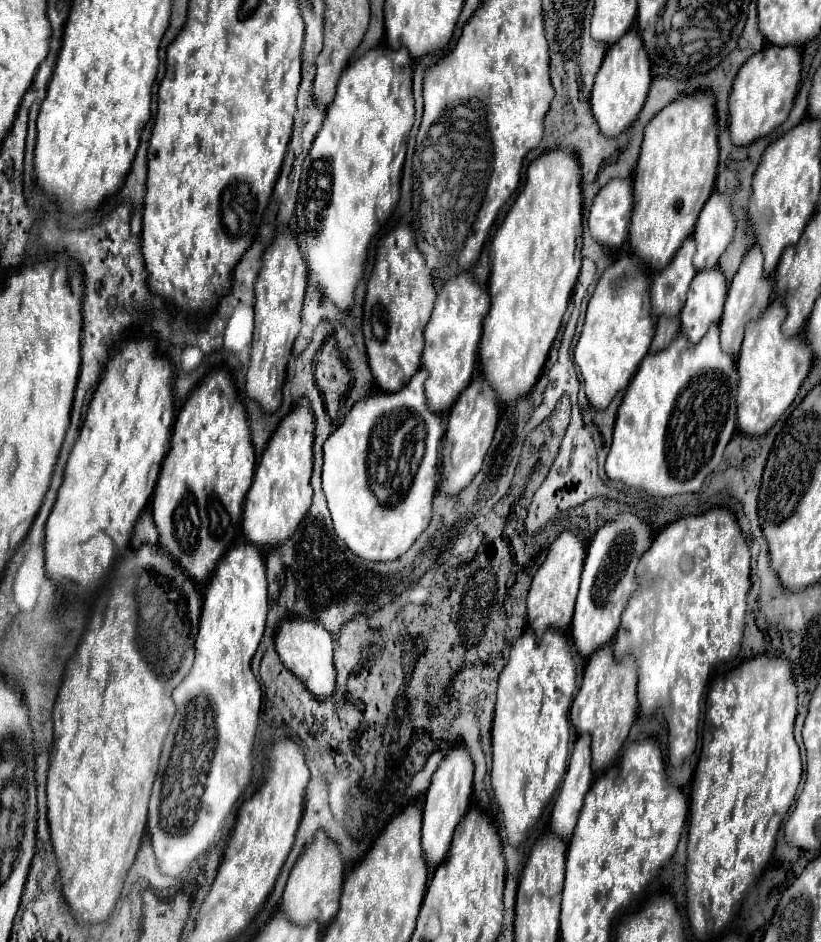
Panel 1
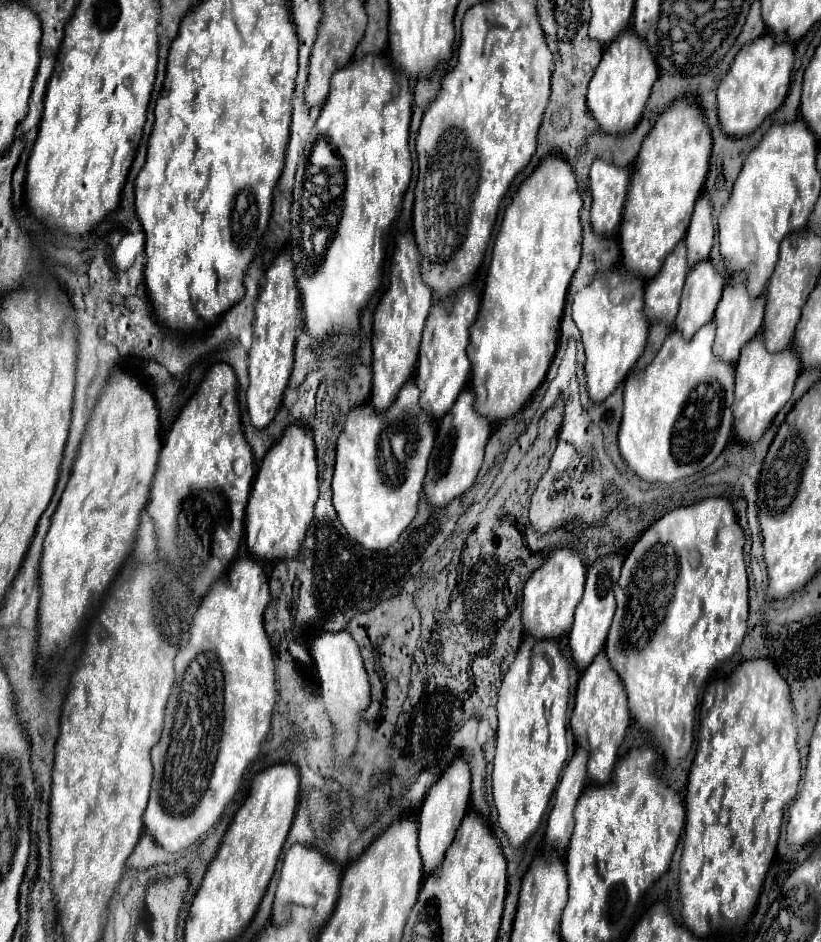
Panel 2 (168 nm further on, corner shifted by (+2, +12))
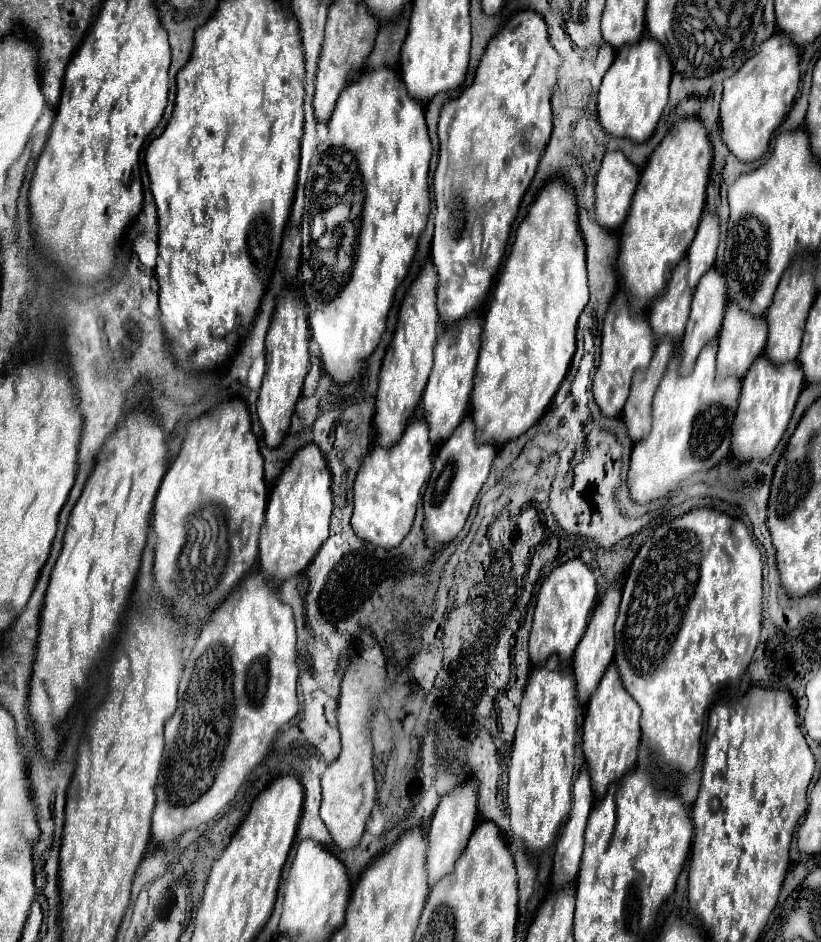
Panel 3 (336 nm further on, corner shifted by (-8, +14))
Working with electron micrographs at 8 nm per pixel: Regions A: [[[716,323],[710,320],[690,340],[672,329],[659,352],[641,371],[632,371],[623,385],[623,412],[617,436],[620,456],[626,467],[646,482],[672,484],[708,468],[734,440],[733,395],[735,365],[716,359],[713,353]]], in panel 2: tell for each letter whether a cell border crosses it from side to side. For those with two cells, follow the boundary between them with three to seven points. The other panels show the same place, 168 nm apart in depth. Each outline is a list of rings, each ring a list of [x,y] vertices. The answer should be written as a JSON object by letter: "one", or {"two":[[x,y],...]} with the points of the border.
{"A":"one"}

